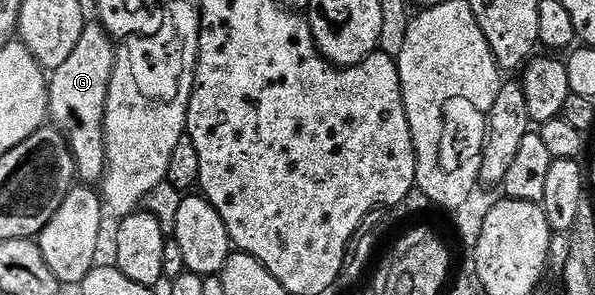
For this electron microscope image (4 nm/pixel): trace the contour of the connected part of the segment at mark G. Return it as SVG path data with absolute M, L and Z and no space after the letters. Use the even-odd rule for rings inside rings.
M87 23L75 51L63 67L52 70L48 78L49 115L52 128L65 136L73 156L76 176L84 184L93 187L105 176L105 108L107 91L111 83L113 68L117 62L114 38L109 36L100 23Z

